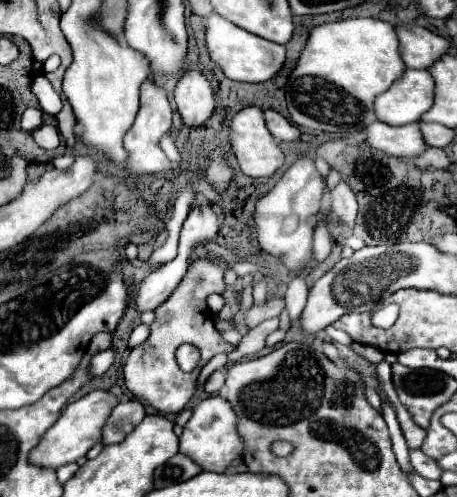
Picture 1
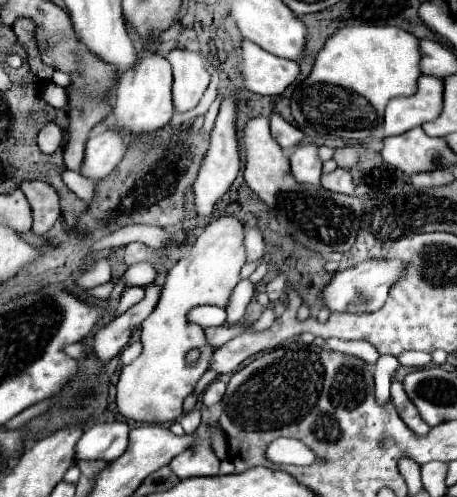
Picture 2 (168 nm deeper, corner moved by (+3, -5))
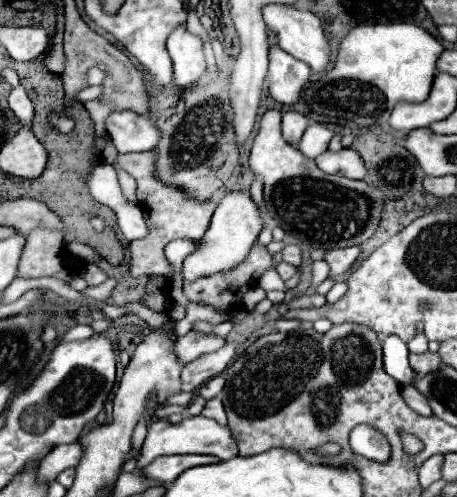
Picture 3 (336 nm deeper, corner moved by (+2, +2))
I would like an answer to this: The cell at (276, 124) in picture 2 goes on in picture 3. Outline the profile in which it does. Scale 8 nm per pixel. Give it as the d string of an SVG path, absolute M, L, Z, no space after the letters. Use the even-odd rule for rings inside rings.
M292 110L282 114L282 136L288 144L296 146L298 140L302 138L306 126L308 126L308 118L304 114L298 114L298 112L292 112Z

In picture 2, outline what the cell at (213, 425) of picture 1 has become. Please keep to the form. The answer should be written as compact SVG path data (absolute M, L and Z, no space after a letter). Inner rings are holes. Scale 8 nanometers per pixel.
M199 425L197 429L197 447L193 451L185 451L177 455L169 467L179 477L205 477L205 475L219 475L219 459L211 449L211 429L207 425Z

